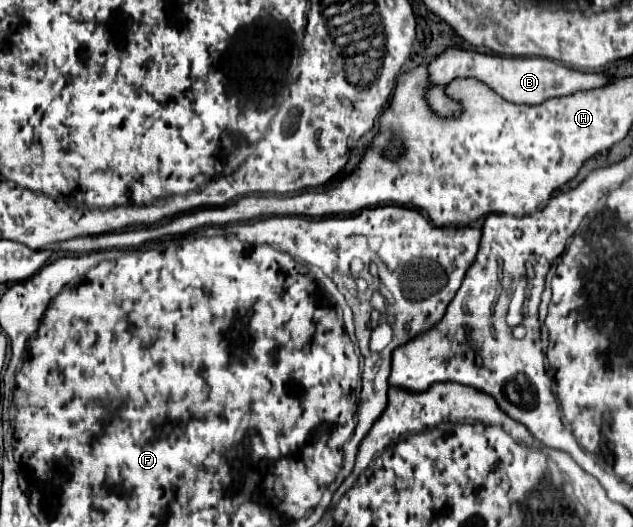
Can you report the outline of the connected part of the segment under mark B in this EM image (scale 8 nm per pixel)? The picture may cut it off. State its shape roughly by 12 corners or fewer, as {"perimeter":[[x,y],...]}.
{"perimeter":[[448,49],[430,63],[428,107],[456,119],[446,93],[474,77],[510,103],[602,87],[604,75],[548,59],[506,59]]}

